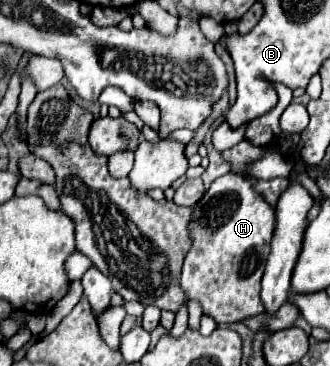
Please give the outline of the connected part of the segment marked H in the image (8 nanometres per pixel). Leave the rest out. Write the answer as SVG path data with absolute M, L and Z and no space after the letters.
M234 172L216 178L204 198L192 208L192 250L184 260L180 280L188 300L198 300L204 314L212 316L218 324L230 324L262 314L262 264L266 264L270 254L274 224L274 208L262 200L246 178Z

